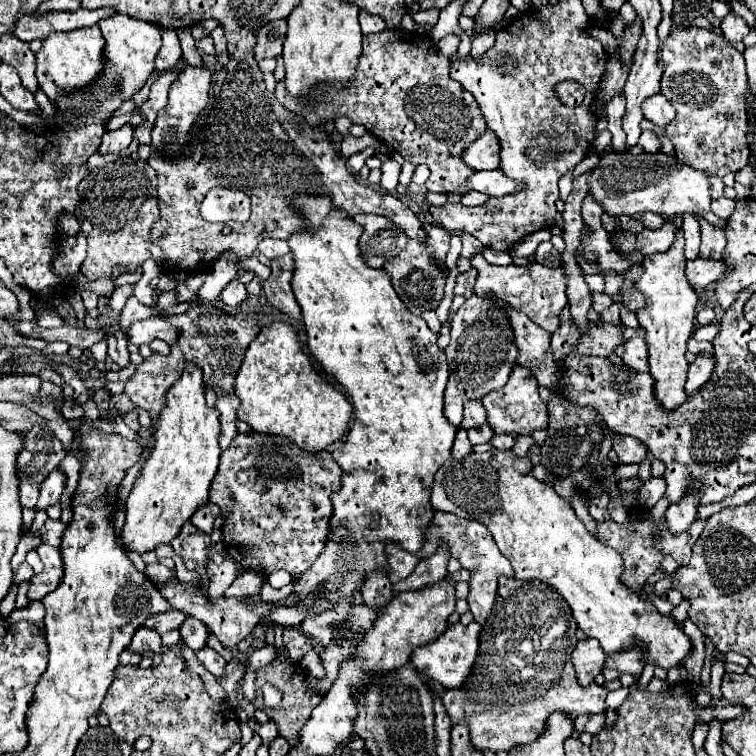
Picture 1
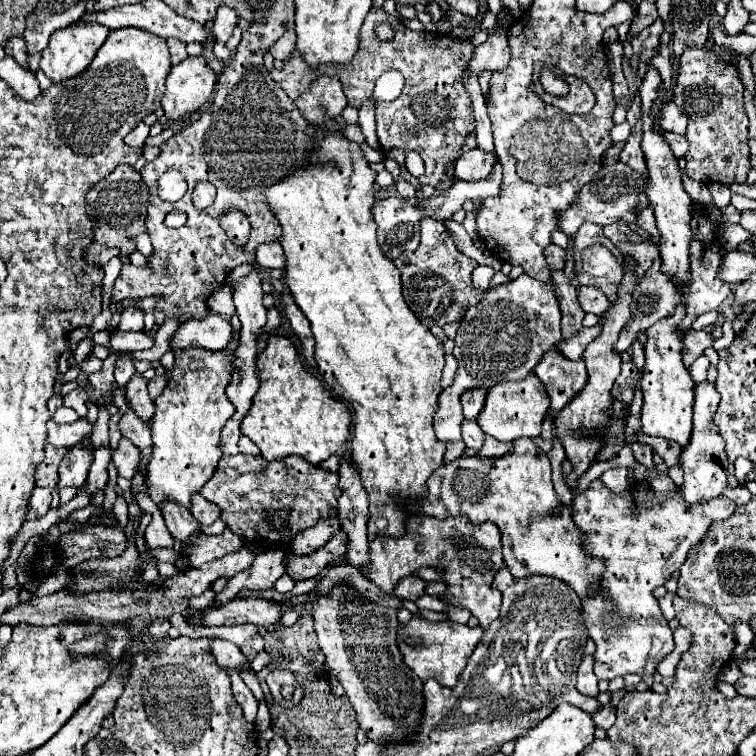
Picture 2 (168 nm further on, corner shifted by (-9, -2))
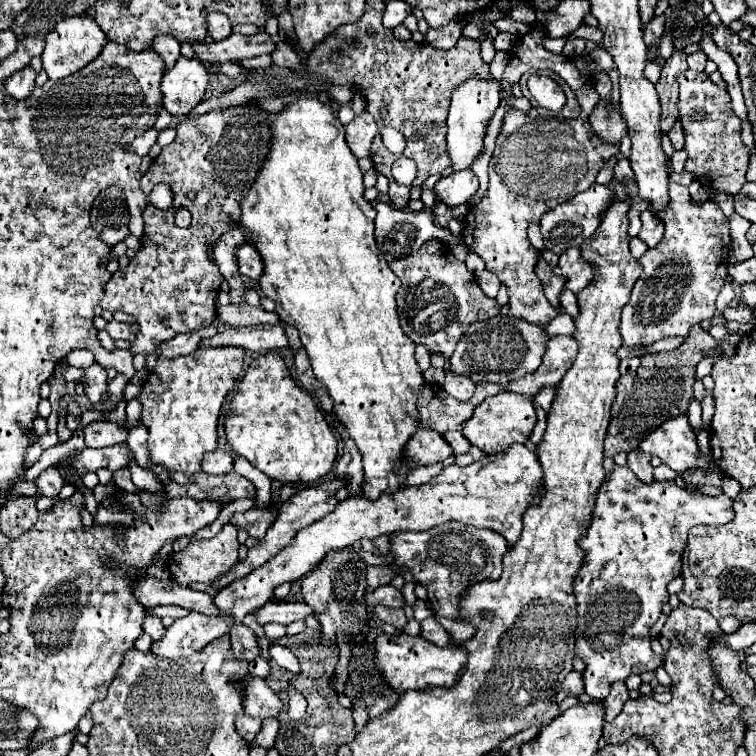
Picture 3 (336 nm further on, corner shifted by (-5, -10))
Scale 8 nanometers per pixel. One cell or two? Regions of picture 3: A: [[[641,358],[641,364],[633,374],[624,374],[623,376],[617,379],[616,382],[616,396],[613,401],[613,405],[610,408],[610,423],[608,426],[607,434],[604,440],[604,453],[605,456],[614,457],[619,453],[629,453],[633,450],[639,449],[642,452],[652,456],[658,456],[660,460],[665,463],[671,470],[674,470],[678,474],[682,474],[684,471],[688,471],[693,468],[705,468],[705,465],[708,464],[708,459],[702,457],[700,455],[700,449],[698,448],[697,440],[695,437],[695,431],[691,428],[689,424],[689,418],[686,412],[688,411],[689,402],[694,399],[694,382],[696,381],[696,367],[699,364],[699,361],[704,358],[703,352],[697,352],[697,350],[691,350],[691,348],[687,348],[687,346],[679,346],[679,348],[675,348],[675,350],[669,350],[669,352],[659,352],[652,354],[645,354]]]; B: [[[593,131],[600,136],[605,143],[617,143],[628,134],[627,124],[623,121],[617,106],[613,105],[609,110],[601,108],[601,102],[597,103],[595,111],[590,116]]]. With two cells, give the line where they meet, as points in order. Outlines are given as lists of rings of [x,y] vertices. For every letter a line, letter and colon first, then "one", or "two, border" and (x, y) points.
A: two, border (685, 414), (680, 413), (669, 416), (638, 444), (638, 448)
B: one

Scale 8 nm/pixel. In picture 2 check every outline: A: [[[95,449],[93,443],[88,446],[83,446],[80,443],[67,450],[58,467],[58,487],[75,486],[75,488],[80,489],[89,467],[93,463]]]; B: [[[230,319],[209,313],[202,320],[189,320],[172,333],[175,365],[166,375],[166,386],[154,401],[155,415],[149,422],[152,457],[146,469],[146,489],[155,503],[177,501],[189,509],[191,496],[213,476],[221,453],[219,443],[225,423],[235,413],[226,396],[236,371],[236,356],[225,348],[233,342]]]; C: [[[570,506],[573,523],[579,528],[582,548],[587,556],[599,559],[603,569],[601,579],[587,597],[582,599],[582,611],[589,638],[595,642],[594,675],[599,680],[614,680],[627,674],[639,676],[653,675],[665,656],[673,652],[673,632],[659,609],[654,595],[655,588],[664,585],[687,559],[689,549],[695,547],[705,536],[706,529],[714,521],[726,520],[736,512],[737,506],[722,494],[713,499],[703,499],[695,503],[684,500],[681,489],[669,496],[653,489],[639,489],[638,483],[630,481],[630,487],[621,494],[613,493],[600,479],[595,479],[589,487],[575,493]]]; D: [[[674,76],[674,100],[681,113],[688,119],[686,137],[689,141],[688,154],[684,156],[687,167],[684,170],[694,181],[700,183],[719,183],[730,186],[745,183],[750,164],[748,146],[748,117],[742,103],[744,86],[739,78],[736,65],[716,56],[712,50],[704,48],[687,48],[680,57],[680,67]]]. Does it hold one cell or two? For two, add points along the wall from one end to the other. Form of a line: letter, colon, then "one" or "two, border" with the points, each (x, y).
A: one
B: two, border (174, 349), (186, 347), (205, 347), (213, 350), (224, 349)
C: one
D: one

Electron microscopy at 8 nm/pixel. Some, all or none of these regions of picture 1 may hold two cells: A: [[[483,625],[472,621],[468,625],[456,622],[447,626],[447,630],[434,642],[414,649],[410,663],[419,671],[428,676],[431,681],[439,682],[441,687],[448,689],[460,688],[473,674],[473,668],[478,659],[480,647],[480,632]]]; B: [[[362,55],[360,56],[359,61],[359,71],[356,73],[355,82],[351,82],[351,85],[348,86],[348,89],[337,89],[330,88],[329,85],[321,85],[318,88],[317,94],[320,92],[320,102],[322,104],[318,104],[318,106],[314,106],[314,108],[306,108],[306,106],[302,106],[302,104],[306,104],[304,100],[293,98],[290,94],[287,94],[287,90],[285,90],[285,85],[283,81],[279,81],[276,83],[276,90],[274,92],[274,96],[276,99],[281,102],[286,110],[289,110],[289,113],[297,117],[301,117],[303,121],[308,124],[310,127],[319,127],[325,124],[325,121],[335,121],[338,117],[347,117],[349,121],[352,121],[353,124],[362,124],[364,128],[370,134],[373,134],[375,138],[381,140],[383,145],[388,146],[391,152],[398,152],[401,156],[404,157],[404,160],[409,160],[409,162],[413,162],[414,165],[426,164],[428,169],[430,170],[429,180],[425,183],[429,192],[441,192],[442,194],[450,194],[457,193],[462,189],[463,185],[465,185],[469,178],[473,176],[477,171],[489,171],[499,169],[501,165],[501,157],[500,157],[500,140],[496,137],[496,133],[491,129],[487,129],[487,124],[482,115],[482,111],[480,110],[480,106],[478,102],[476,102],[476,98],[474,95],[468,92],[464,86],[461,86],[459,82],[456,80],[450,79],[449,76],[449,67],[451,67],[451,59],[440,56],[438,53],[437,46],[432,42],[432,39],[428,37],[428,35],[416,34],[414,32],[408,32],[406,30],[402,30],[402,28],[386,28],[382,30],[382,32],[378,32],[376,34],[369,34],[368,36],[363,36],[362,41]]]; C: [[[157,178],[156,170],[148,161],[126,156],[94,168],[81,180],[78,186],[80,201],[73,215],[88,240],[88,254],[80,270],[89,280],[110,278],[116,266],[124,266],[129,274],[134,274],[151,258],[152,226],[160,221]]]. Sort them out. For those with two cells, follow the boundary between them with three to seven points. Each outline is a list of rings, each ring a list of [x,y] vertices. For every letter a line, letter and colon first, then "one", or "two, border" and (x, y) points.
A: one
B: two, border (487, 129), (462, 153), (462, 158), (477, 170)
C: one

